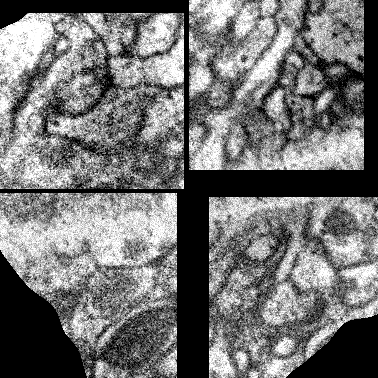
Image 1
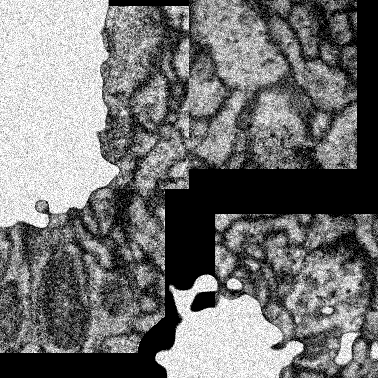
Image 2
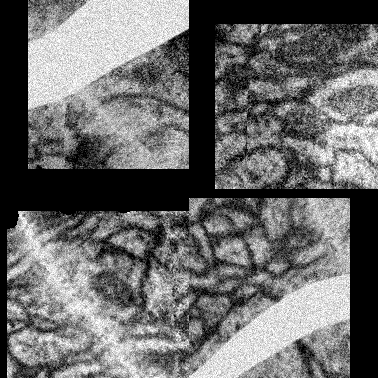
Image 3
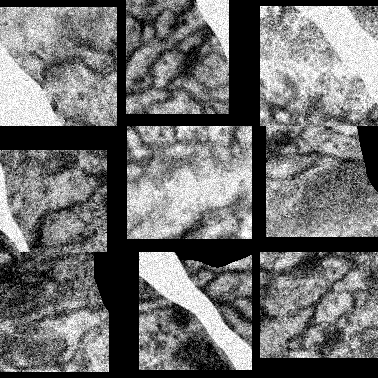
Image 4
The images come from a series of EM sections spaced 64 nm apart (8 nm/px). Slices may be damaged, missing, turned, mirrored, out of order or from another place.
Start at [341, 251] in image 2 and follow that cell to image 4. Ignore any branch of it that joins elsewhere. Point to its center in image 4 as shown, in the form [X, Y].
[173, 350]

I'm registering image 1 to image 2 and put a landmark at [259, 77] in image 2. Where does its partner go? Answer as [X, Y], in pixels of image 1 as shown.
[197, 30]

